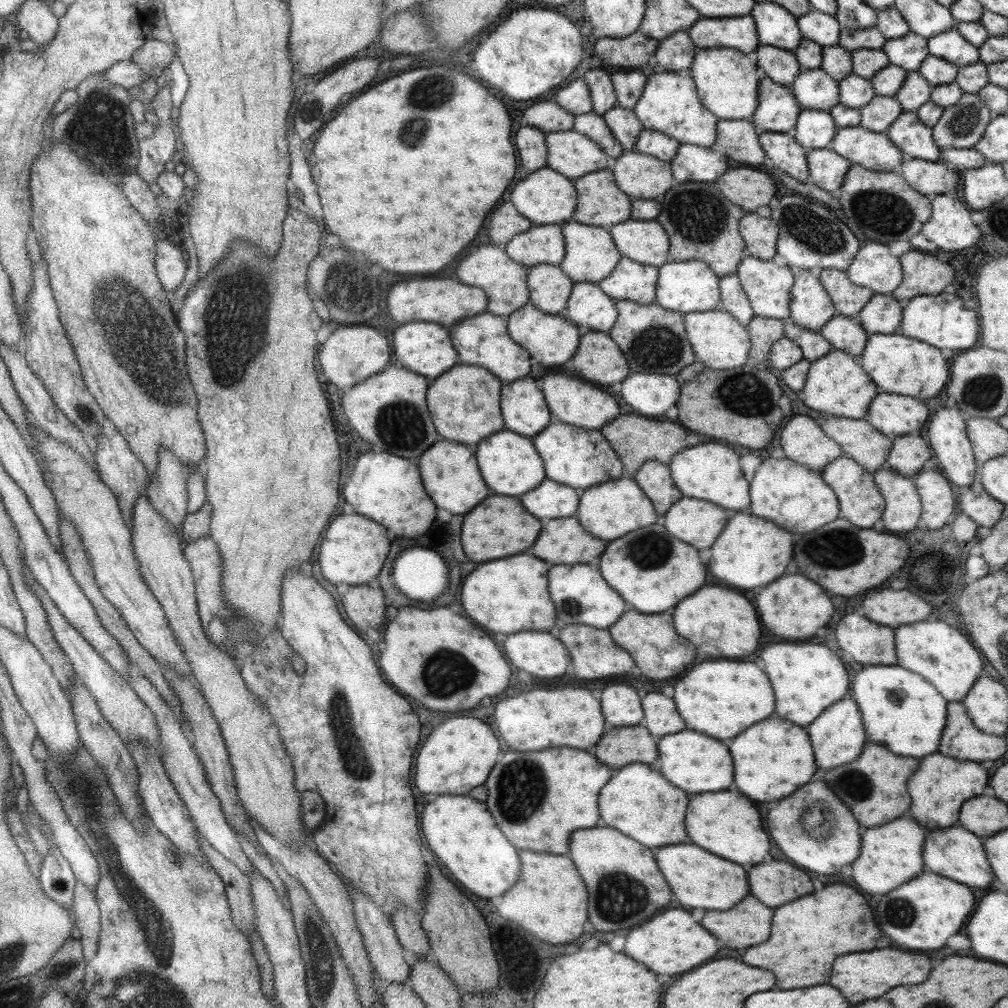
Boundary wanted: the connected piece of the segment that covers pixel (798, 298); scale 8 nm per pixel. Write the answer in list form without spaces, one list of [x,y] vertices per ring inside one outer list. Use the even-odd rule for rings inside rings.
[[[797,271],[789,294],[788,320],[802,329],[819,332],[825,322],[837,315],[815,271]]]

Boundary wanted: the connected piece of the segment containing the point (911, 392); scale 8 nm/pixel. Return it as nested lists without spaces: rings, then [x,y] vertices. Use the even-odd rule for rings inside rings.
[[[899,331],[895,334],[868,335],[863,352],[858,359],[863,366],[861,369],[877,386],[877,393],[891,392],[923,400],[923,398],[937,396],[949,382],[949,361],[941,357],[941,351],[935,350],[934,346],[927,346],[925,342],[903,336]]]

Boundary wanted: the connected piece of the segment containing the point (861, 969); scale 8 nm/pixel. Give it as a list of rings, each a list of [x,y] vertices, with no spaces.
[[[883,948],[883,950],[869,950],[869,952],[857,952],[857,954],[845,954],[833,962],[831,974],[829,974],[829,984],[837,988],[851,1004],[867,1000],[867,998],[877,998],[883,992],[887,992],[893,986],[899,984],[917,984],[923,982],[929,974],[929,958],[923,954],[909,954],[893,948]]]

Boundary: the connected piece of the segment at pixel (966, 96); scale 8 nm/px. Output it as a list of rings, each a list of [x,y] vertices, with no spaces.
[[[962,93],[959,101],[943,109],[942,116],[932,128],[933,143],[940,149],[972,149],[981,138],[993,114],[976,94]]]

